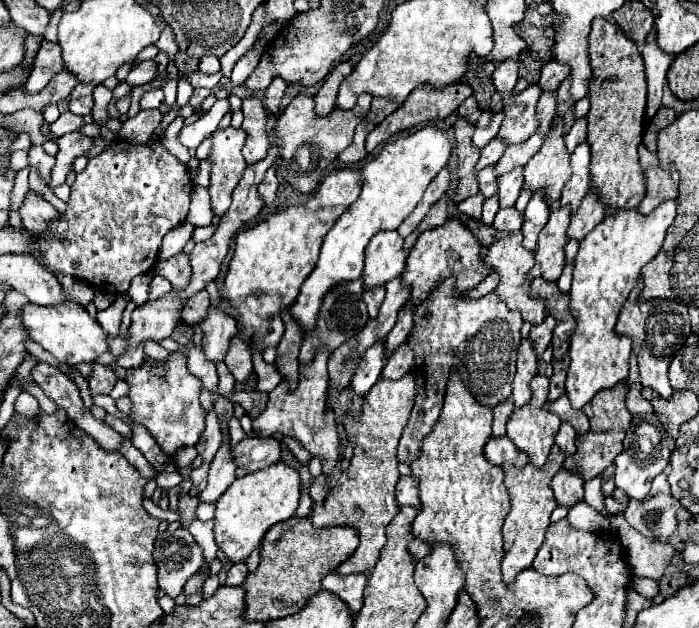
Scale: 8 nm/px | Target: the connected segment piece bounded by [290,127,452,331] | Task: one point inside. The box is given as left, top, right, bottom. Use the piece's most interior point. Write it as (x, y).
(394, 182)

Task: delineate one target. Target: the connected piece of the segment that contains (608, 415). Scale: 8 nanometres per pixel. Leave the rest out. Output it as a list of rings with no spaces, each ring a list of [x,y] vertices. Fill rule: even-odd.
[[[626,381],[614,385],[612,389],[602,389],[582,409],[588,415],[588,419],[590,419],[590,431],[588,431],[588,435],[578,435],[576,453],[574,453],[576,467],[566,467],[566,469],[576,469],[586,481],[594,479],[596,475],[600,475],[616,459],[616,455],[622,453],[622,439],[624,439],[626,429],[630,427],[630,421],[632,421],[632,413],[624,405],[626,391],[628,391]]]

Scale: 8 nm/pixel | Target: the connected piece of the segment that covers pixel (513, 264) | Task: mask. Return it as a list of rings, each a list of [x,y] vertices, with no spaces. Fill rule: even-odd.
[[[510,233],[506,237],[500,237],[496,239],[486,255],[484,255],[484,263],[488,263],[494,271],[500,273],[500,285],[496,287],[496,293],[500,295],[500,299],[510,307],[510,309],[516,309],[522,313],[522,319],[524,321],[530,321],[530,323],[542,323],[544,315],[546,315],[546,303],[542,303],[542,299],[538,297],[532,297],[530,295],[530,281],[526,279],[528,271],[534,267],[534,251],[528,251],[522,247],[522,233]]]

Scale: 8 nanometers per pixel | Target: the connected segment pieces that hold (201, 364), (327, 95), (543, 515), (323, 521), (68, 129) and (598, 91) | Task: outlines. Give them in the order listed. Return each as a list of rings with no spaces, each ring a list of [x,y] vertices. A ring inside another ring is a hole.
[[[190,343],[190,347],[188,347],[186,351],[188,351],[188,369],[190,369],[190,373],[196,375],[208,391],[212,391],[212,389],[218,385],[216,365],[210,363],[210,361],[202,355],[202,351],[196,349],[192,343]]]
[[[342,61],[334,67],[334,71],[324,79],[320,91],[316,93],[316,113],[318,115],[328,115],[334,107],[336,107],[336,95],[338,95],[338,87],[344,81],[344,77],[354,69],[354,65],[350,61]]]
[[[554,445],[548,455],[546,465],[540,469],[534,469],[528,463],[526,463],[526,467],[522,467],[522,471],[518,471],[518,467],[510,467],[508,463],[506,463],[506,467],[502,467],[504,485],[510,495],[510,513],[506,515],[504,527],[502,527],[502,537],[504,537],[502,579],[504,579],[504,583],[512,583],[522,569],[528,569],[532,565],[532,561],[538,553],[538,547],[544,541],[546,529],[550,525],[550,513],[556,509],[550,481],[562,469],[562,463],[564,463],[564,455],[562,455],[562,451],[558,451],[558,445]]]
[[[412,373],[404,375],[398,381],[380,379],[364,395],[364,405],[360,413],[348,413],[344,417],[346,433],[356,437],[350,467],[340,475],[336,487],[332,487],[322,507],[314,505],[310,515],[316,527],[344,523],[344,525],[354,525],[358,529],[360,533],[358,551],[354,551],[354,555],[350,555],[350,559],[346,559],[346,563],[338,567],[338,573],[342,575],[368,573],[376,565],[380,557],[380,549],[386,543],[386,525],[398,513],[398,503],[394,497],[394,487],[400,477],[396,449],[398,449],[398,439],[402,435],[402,429],[408,423],[414,397],[416,397],[416,383]]]
[[[66,111],[66,113],[60,115],[58,121],[54,121],[54,123],[50,125],[50,131],[52,131],[54,135],[62,137],[62,135],[66,135],[66,133],[72,133],[72,131],[82,129],[82,127],[88,125],[88,123],[92,123],[92,115],[88,115],[88,117],[78,117],[78,115]]]
[[[594,19],[592,31],[590,31],[590,63],[594,71],[594,79],[590,83],[588,95],[590,95],[590,111],[588,111],[588,141],[592,145],[592,187],[598,187],[602,203],[618,209],[632,209],[638,207],[646,183],[644,183],[644,171],[638,161],[638,145],[642,143],[644,135],[644,121],[646,121],[646,75],[644,75],[644,59],[636,47],[636,43],[614,23],[614,19]]]

